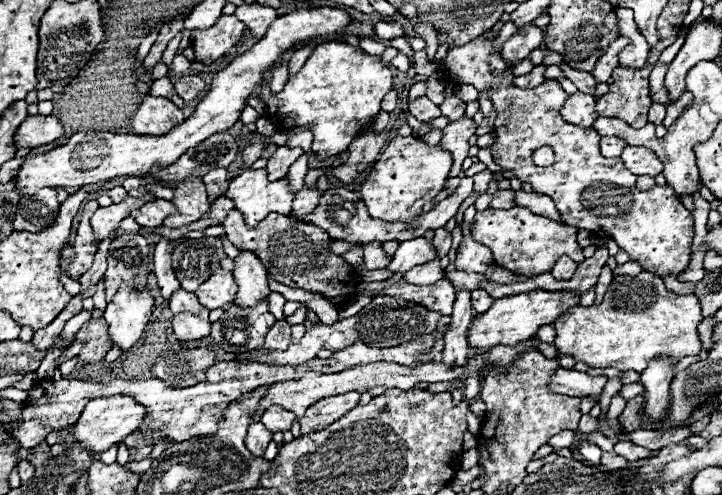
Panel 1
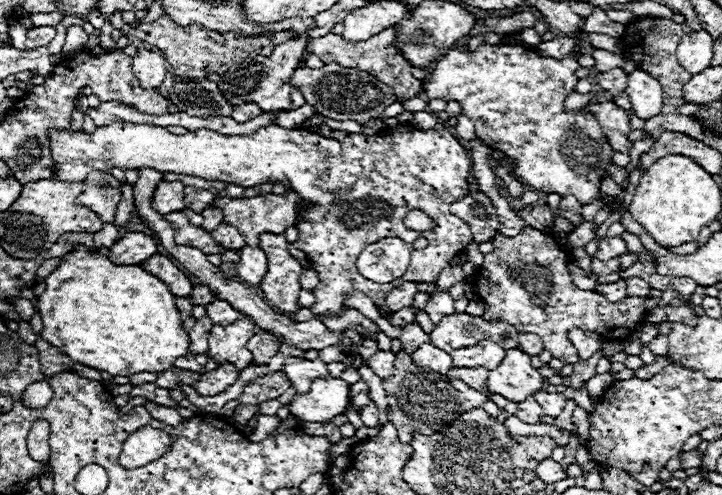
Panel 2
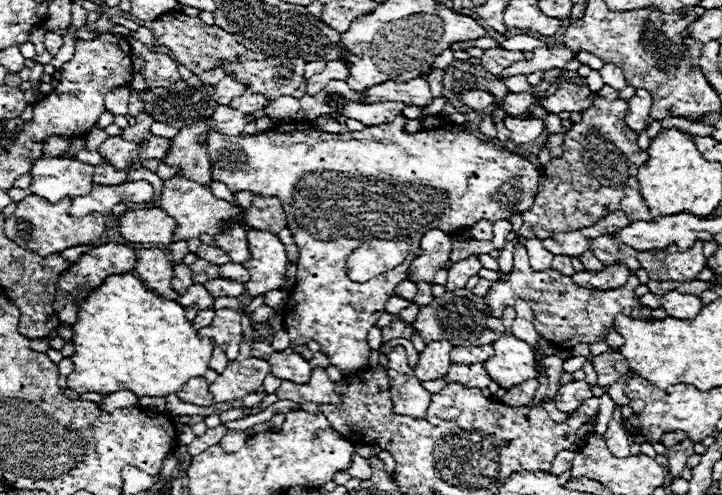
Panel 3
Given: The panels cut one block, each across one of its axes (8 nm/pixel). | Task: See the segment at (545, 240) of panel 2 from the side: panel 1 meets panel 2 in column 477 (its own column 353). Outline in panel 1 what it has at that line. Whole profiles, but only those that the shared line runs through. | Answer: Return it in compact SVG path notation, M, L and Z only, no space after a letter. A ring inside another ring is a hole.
M230 210L228 216L222 222L228 240L238 250L252 250L262 260L262 264L268 268L270 278L284 286L302 288L314 294L320 294L328 298L334 306L344 308L350 304L354 292L356 292L356 276L354 268L342 258L328 252L330 236L322 228L314 224L300 222L292 216L278 216L276 212L270 212L262 224L256 228L246 228L246 222L238 210ZM352 272L352 278L348 278ZM336 278L336 282L332 282ZM348 296L348 300L346 300Z

